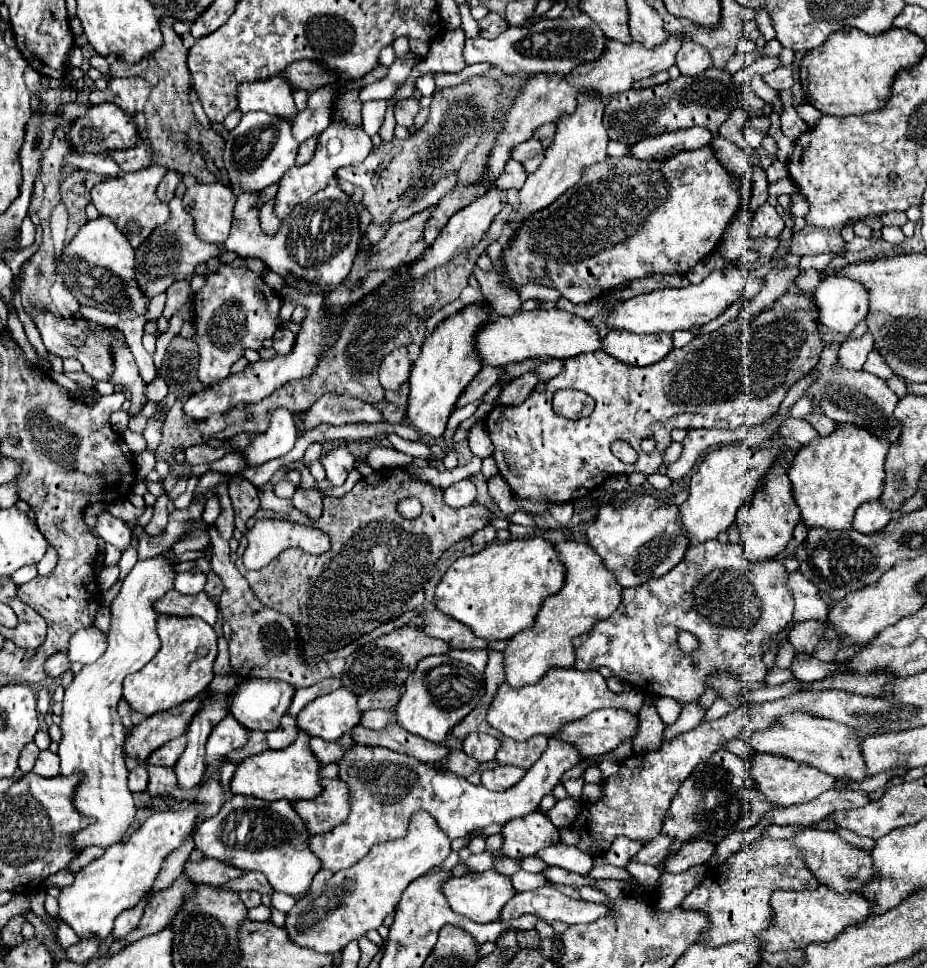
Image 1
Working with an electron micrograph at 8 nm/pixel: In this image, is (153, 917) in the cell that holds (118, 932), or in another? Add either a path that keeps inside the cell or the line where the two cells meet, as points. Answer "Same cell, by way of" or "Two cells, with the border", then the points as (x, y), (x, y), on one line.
Two cells, with the border (115, 939), (125, 938), (130, 932), (133, 932), (135, 927), (138, 927), (139, 921), (145, 912), (149, 895)

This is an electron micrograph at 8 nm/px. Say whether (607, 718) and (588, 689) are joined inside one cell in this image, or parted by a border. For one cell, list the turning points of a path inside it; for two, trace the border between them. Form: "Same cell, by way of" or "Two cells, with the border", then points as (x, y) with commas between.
Two cells, with the border (565, 726), (567, 723), (573, 722), (575, 719), (585, 718), (589, 713), (599, 709), (622, 708), (622, 710), (632, 712), (633, 715), (638, 716)

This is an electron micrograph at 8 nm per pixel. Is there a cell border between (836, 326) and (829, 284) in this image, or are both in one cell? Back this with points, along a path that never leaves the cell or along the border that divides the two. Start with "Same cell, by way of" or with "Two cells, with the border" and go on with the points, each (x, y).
Same cell, by way of (830, 305)

